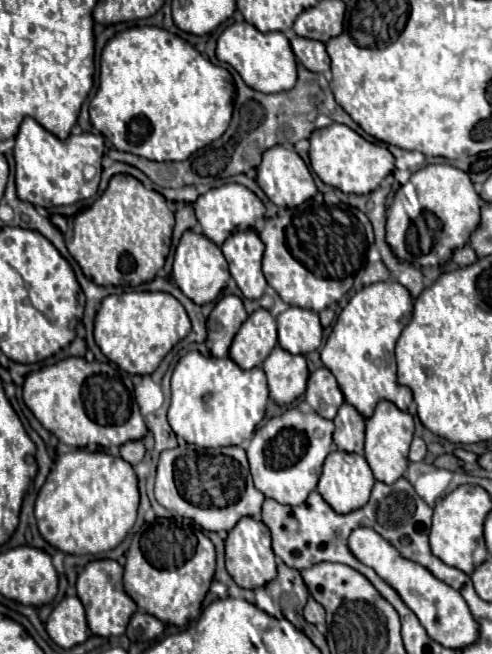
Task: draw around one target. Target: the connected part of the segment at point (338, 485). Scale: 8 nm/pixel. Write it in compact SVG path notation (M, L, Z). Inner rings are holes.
M332 451L322 467L322 475L318 481L318 493L322 499L336 511L336 513L350 513L354 509L360 509L368 503L370 489L374 485L374 475L364 459L364 455L358 453L344 453L344 451Z

